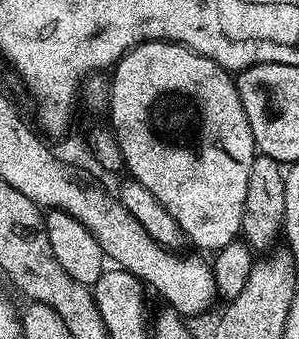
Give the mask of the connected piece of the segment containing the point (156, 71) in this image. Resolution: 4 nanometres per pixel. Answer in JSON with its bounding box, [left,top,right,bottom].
[107,41,255,251]

